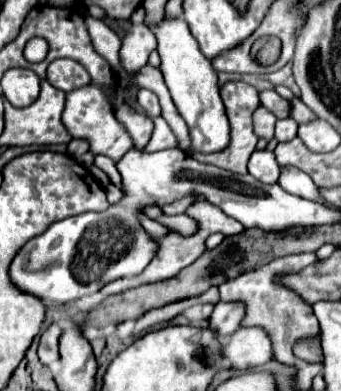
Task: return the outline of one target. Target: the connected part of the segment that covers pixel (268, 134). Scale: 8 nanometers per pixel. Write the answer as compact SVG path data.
M259 107L255 113L253 113L253 125L255 125L255 133L259 137L265 137L267 141L273 137L273 131L271 131L271 117L269 117L269 111L265 107Z

